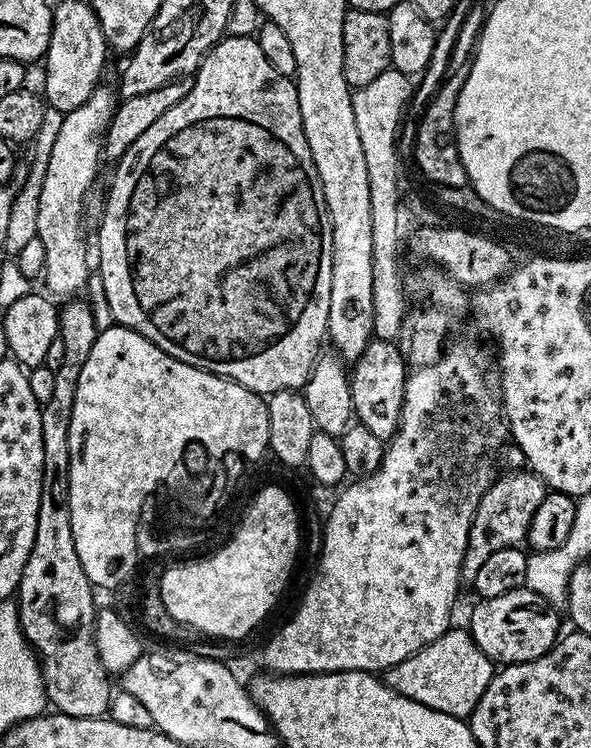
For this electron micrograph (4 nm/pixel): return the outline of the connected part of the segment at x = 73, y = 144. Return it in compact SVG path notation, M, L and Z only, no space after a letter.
M107 82L97 84L90 94L90 98L82 106L78 106L72 112L63 113L60 129L52 140L52 149L48 152L48 163L43 165L46 178L43 179L42 194L39 195L37 238L46 246L46 266L44 267L43 283L48 283L47 291L53 297L64 296L72 298L76 292L88 280L88 248L84 245L84 199L96 180L96 171L102 165L101 137L107 131L108 124L118 103L118 92Z

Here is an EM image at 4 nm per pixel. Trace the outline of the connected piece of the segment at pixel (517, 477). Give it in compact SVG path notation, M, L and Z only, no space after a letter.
M516 470L508 475L512 476L501 475L492 481L486 494L482 494L478 502L478 510L474 510L466 554L462 558L461 585L475 585L478 569L490 559L490 554L523 545L528 539L528 527L532 525L534 514L542 506L546 485L543 478L531 470Z

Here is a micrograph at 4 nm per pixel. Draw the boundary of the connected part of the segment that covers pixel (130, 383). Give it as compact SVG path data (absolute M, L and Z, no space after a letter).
M111 326L97 331L94 350L90 350L90 358L86 358L86 366L82 366L82 374L78 374L78 390L74 394L74 414L70 418L70 530L74 534L74 550L78 550L78 562L82 562L82 570L86 570L86 578L97 588L116 588L136 568L138 551L135 542L135 532L142 523L142 513L145 506L141 503L144 493L172 468L180 456L185 441L202 440L213 450L235 449L240 458L260 460L269 451L268 435L270 422L268 421L268 405L263 395L251 392L246 386L235 384L224 376L215 372L207 372L201 368L190 366L186 362L178 362L170 354L166 354L154 342L150 342L142 334L129 328Z

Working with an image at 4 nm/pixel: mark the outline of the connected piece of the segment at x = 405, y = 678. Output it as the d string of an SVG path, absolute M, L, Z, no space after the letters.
M452 626L410 658L387 669L382 679L398 694L422 702L422 706L430 706L430 710L468 718L478 706L482 694L486 694L486 686L490 686L493 675L494 661L474 642L471 631L464 629L463 632Z

